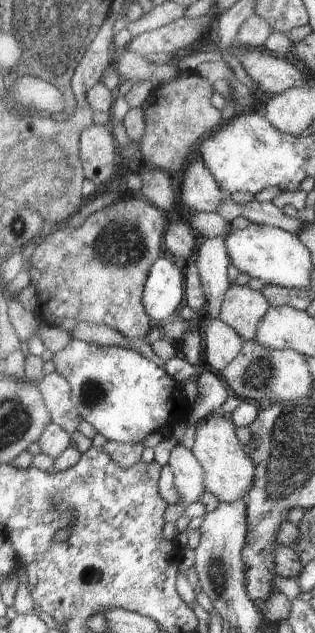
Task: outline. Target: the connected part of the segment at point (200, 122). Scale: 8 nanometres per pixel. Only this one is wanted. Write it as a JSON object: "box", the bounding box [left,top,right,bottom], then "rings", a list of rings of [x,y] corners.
{"box":[139,70,223,173],"rings":[[[195,70],[181,71],[177,79],[154,89],[144,105],[146,130],[139,142],[142,162],[168,173],[181,171],[189,153],[197,153],[207,137],[223,129],[223,113],[213,105],[215,91],[213,83]]]}

